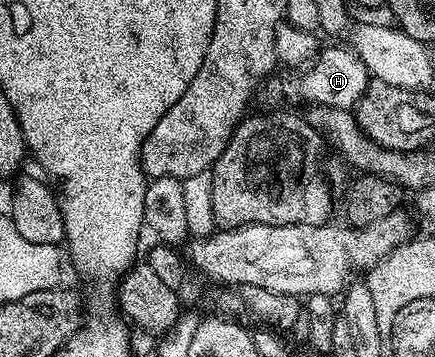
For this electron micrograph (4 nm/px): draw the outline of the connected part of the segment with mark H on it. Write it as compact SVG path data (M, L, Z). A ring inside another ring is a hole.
M323 45L313 62L301 72L291 74L294 75L290 79L271 77L265 83L264 90L270 94L283 94L290 102L306 101L306 104L331 106L337 110L349 111L353 111L358 105L358 101L364 96L366 86L372 79L372 75L366 70L364 60L360 60L360 56L347 45L346 47Z

